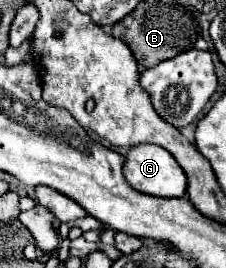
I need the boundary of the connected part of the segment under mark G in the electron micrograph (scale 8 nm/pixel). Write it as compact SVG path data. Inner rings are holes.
M136 145L126 155L126 181L148 195L184 197L186 175L178 161L158 145Z

